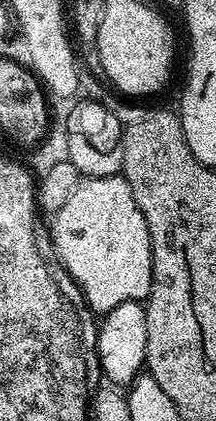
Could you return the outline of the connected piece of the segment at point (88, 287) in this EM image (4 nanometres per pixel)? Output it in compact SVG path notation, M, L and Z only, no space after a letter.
M90 176L82 179L71 198L63 208L51 216L53 222L53 248L61 259L69 276L81 287L85 300L98 314L111 311L123 302L149 299L153 281L153 247L149 237L149 227L127 186L124 176Z

